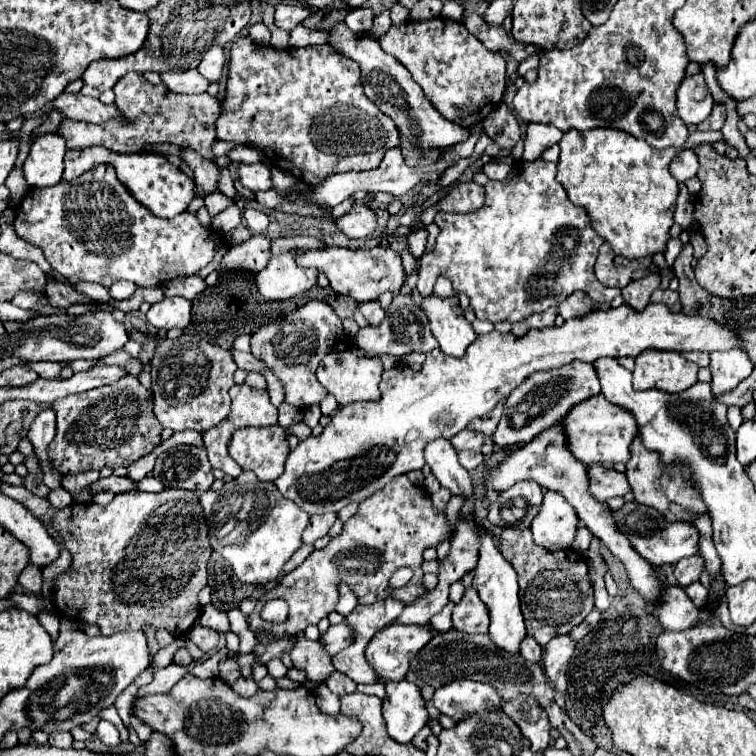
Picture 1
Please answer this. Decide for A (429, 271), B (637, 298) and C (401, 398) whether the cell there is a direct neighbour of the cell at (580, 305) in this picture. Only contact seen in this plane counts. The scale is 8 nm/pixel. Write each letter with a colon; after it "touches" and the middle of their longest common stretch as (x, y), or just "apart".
A: touches (582, 292)
B: apart
C: touches (583, 314)

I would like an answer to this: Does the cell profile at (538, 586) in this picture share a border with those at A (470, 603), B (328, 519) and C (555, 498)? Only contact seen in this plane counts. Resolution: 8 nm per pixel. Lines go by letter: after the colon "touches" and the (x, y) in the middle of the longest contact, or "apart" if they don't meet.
A: apart
B: apart
C: touches (549, 549)

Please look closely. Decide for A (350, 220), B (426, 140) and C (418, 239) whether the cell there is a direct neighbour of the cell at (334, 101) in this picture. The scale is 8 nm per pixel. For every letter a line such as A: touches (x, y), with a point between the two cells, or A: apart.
A: apart
B: touches (363, 86)
C: apart

